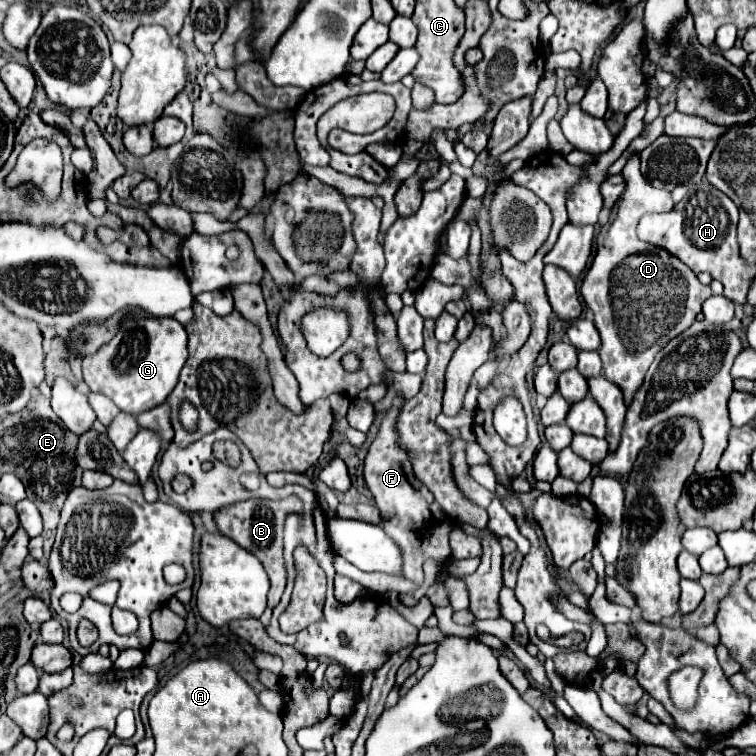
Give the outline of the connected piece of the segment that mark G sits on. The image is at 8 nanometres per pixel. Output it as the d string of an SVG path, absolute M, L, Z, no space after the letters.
M127 318L111 342L83 358L83 378L91 392L109 396L119 410L137 416L165 402L177 386L185 360L187 334L175 318Z

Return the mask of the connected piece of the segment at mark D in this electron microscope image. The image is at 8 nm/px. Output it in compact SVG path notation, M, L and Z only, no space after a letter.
M639 152L631 154L623 166L623 178L627 182L627 190L623 190L623 198L619 198L617 208L615 208L615 218L605 234L597 238L597 254L593 258L593 264L581 284L581 296L587 304L587 308L593 310L595 314L595 326L601 334L601 348L599 356L603 362L603 376L611 382L615 382L623 394L625 394L625 404L631 406L631 398L635 396L635 390L643 384L643 378L655 358L655 354L675 336L679 336L683 330L687 330L693 322L695 316L701 312L701 304L711 296L711 286L705 286L699 282L697 274L679 262L673 254L669 254L663 248L657 248L649 242L641 242L635 234L637 222L643 214L661 214L669 212L673 208L671 192L653 188L643 174L639 172Z

